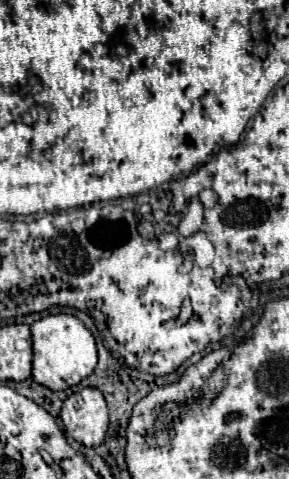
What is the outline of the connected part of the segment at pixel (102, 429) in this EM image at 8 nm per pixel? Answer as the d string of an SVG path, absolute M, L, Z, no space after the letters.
M84 388L66 398L62 422L68 436L84 446L100 446L108 432L108 406L96 388Z

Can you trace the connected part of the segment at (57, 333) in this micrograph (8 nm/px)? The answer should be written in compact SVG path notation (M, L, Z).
M54 314L44 316L30 326L34 342L34 360L32 360L32 380L50 388L50 390L68 390L78 386L86 376L92 374L98 362L94 336L86 326L72 314Z

